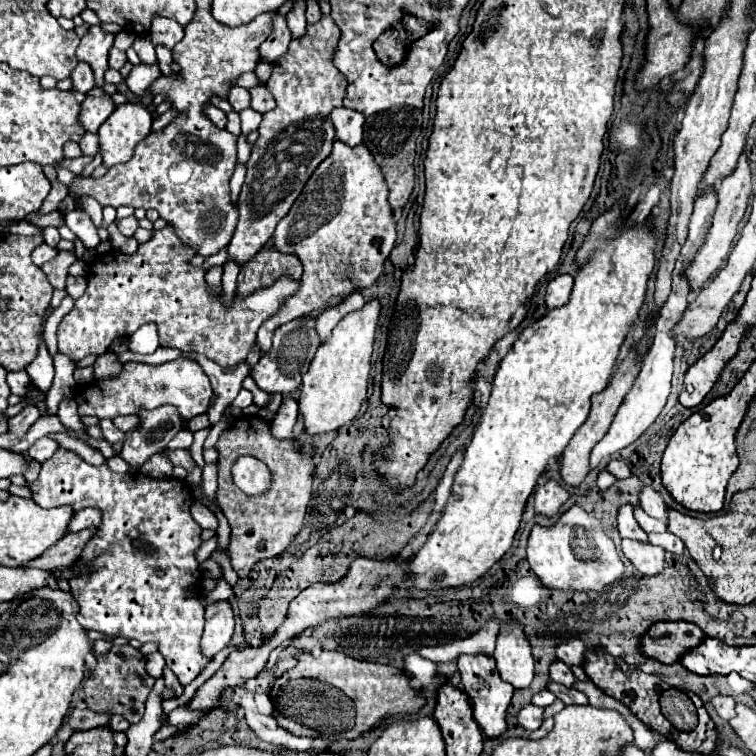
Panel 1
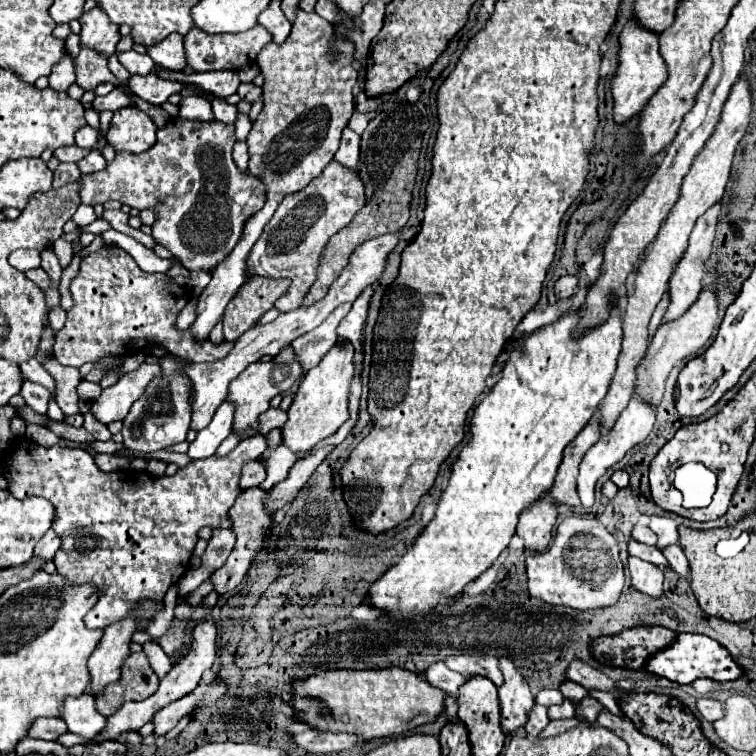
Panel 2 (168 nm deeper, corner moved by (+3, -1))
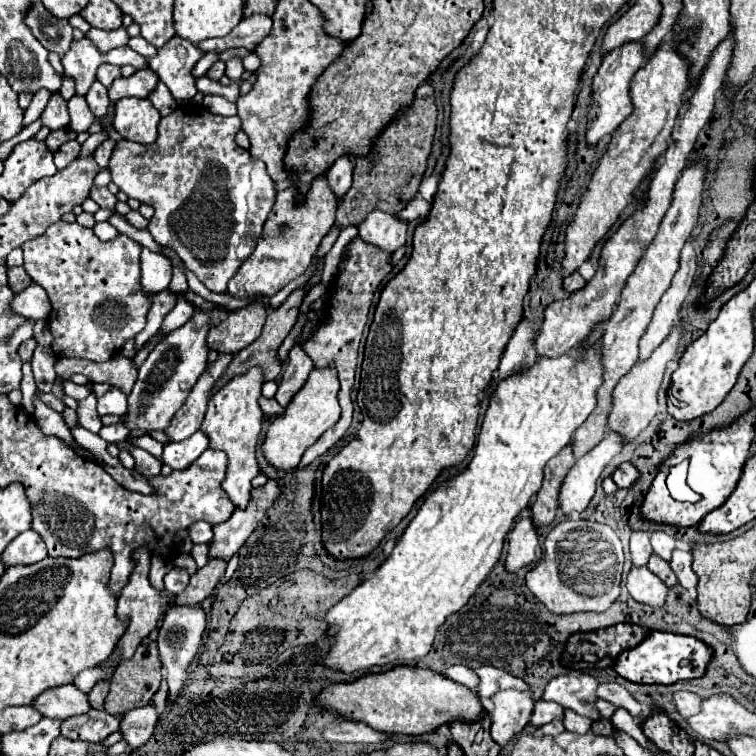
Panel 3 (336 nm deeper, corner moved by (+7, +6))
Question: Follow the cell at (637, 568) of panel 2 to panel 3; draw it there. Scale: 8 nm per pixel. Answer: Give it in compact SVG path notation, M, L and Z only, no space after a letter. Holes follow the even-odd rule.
M646 566L630 570L626 588L636 602L648 604L652 608L662 608L668 594L666 584L658 576L654 576Z

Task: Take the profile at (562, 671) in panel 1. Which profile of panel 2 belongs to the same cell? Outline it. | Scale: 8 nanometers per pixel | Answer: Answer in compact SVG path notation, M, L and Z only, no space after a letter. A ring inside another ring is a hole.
M562 681L560 683L560 689L558 689L566 699L572 699L572 703L584 699L588 693L584 691L584 687L580 687L578 683L572 683L572 681Z

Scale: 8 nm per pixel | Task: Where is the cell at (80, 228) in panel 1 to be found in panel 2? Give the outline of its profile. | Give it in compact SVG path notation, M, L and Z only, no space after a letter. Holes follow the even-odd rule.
M80 205L78 211L72 215L72 221L78 225L78 227L84 227L84 225L90 225L92 221L96 221L96 213L92 207L88 205Z

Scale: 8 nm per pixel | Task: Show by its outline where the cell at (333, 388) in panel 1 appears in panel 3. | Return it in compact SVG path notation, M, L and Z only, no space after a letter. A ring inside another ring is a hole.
M314 368L310 372L308 384L292 398L292 402L284 408L284 412L278 414L266 430L262 454L270 466L274 466L280 472L290 472L298 468L306 448L310 448L340 418L340 404L336 398L338 388L340 384L336 380L336 372L332 372L330 368L324 370Z

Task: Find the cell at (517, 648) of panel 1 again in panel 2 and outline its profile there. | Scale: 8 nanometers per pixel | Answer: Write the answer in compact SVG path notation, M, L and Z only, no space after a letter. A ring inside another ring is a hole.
M500 657L498 663L504 675L504 683L498 689L502 707L502 727L510 733L526 723L526 713L534 705L534 695L530 693L526 679L520 675L520 669L510 657Z

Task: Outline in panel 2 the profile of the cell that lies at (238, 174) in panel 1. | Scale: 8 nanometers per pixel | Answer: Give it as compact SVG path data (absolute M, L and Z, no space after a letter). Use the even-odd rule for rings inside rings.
M244 143L234 145L234 163L240 167L240 171L248 171L248 149Z

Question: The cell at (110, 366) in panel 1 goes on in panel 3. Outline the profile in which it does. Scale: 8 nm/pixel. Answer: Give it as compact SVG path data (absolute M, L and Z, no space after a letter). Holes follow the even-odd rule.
M164 290L164 292L158 292L158 296L152 298L152 306L150 306L150 312L148 312L148 324L146 328L136 336L136 346L142 348L160 328L164 316L176 306L176 294L170 292L170 290Z

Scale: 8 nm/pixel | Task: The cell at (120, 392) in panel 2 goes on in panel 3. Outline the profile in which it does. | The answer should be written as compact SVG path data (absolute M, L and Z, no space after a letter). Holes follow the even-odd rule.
M112 388L102 398L98 398L98 412L100 416L104 414L122 416L126 412L126 396L120 392L120 388Z

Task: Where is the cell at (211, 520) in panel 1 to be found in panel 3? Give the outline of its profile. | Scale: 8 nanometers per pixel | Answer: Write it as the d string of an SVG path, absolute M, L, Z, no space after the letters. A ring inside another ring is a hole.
M202 520L194 522L194 524L190 524L188 532L190 532L190 538L194 544L208 544L212 540L212 526L208 522L202 522Z

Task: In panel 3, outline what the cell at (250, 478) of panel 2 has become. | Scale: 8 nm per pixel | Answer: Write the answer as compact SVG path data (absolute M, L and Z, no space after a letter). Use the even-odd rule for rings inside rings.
M246 372L244 376L232 378L228 386L224 386L208 402L208 412L200 426L200 430L210 440L210 448L226 452L228 466L226 466L226 478L224 478L222 490L228 494L232 504L242 510L250 502L250 490L252 490L250 482L260 472L258 462L256 462L256 442L262 430L262 410L258 406L260 388L262 388L260 372Z

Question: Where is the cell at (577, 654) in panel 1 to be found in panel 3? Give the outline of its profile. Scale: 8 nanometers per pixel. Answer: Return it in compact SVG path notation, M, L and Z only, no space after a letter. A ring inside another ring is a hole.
M600 684L600 686L598 686L598 698L604 698L604 700L612 702L614 706L628 710L630 716L632 716L638 724L644 722L640 704L636 704L636 700L632 698L632 694L630 694L626 688L622 688L620 684Z

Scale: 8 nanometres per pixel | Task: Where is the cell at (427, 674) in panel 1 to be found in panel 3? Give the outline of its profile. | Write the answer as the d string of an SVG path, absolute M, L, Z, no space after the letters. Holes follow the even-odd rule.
M452 666L446 670L446 676L452 678L454 682L460 682L472 690L478 688L478 676L472 676L472 670L470 668L464 668L464 666Z

